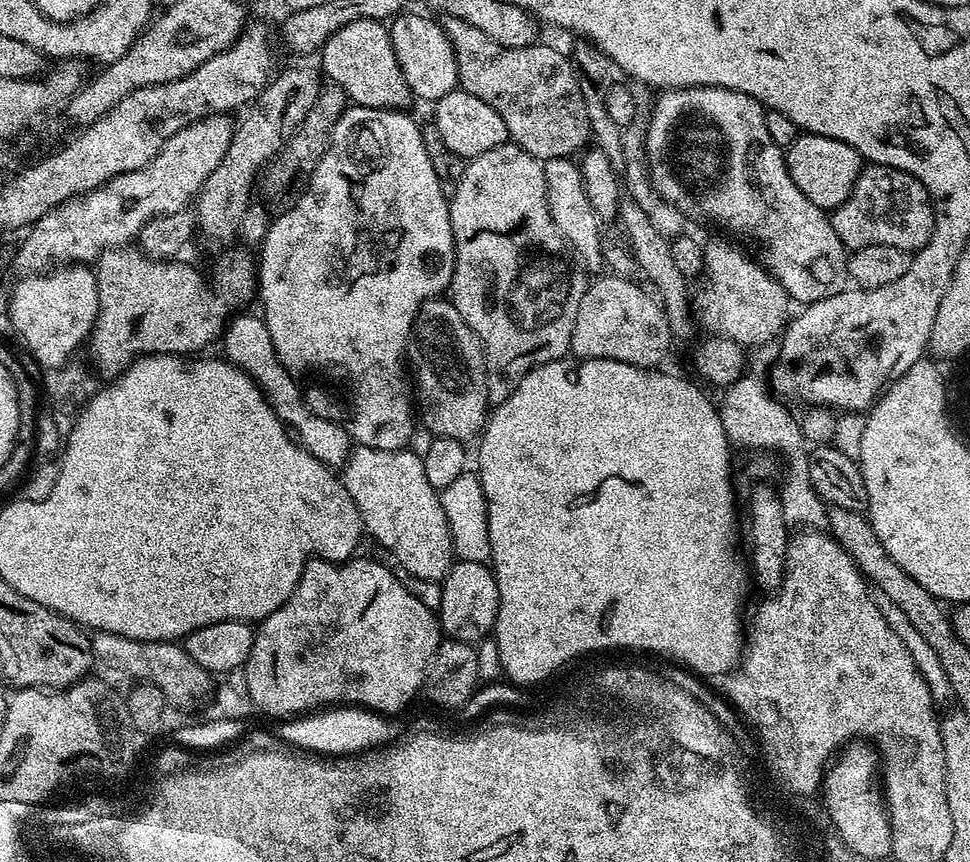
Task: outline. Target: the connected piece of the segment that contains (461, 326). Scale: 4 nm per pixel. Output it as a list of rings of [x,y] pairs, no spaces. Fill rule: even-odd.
[[[437,298],[427,300],[418,310],[412,323],[412,335],[406,349],[407,359],[412,359],[410,372],[416,375],[414,380],[414,400],[418,405],[418,416],[424,419],[433,437],[445,436],[461,442],[475,441],[481,435],[490,412],[488,387],[484,381],[484,351],[480,348],[480,339],[466,326],[462,314],[452,305],[451,299]]]

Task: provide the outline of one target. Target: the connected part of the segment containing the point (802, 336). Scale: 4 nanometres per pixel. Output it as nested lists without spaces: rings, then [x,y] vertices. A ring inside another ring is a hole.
[[[913,266],[902,274],[902,278],[890,282],[890,286],[862,288],[852,292],[841,290],[817,304],[807,305],[801,311],[804,313],[792,325],[787,325],[788,333],[780,344],[780,357],[772,368],[771,391],[781,401],[793,400],[803,406],[823,406],[833,410],[844,408],[840,410],[848,414],[860,414],[871,409],[881,389],[893,378],[906,374],[906,370],[910,370],[910,366],[914,366],[925,355],[936,311],[951,277],[951,269],[946,266]]]

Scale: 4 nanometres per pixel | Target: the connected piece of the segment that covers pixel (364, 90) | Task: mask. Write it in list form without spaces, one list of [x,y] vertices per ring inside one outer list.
[[[358,20],[338,29],[319,53],[323,75],[345,91],[347,99],[361,108],[407,109],[413,93],[400,69],[389,29],[378,20]]]

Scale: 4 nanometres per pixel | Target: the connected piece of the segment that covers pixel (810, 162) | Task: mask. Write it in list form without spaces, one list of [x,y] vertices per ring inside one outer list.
[[[815,134],[797,135],[796,141],[786,149],[786,159],[790,178],[794,178],[794,186],[798,186],[798,190],[802,190],[802,194],[806,194],[806,198],[810,198],[814,206],[825,210],[834,210],[842,202],[846,202],[846,198],[850,198],[850,190],[854,190],[854,182],[860,177],[862,167],[860,153],[855,152],[846,142]]]

